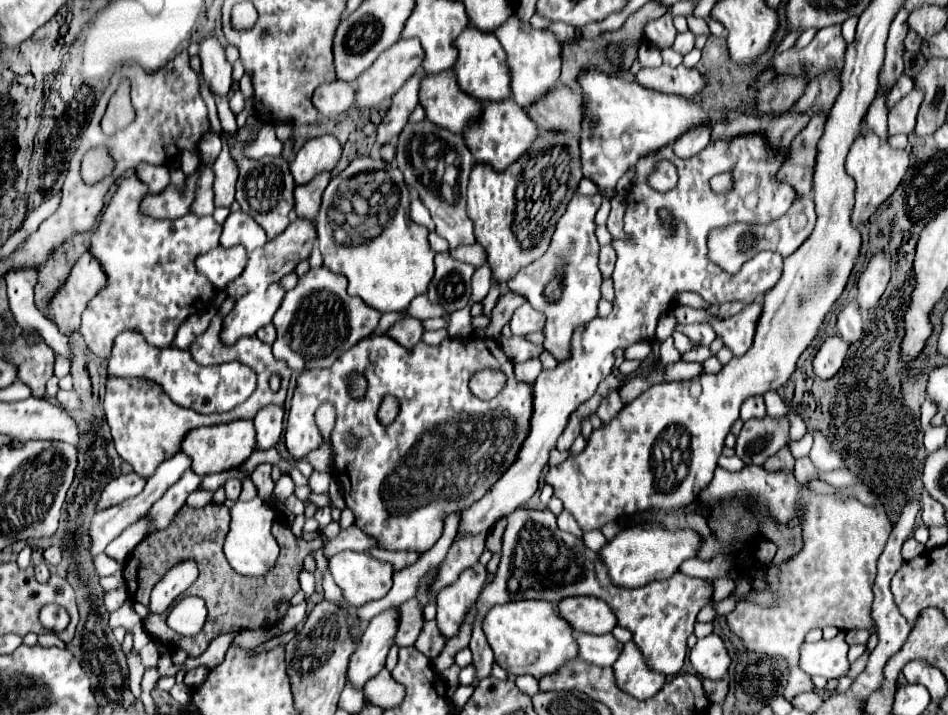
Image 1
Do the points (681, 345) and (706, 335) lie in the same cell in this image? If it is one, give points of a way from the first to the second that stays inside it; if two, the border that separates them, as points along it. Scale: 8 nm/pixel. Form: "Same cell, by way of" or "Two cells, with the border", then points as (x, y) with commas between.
Two cells, with the border (676, 330), (684, 333), (684, 335), (686, 335), (689, 339), (692, 339), (692, 342), (696, 343), (698, 347)

